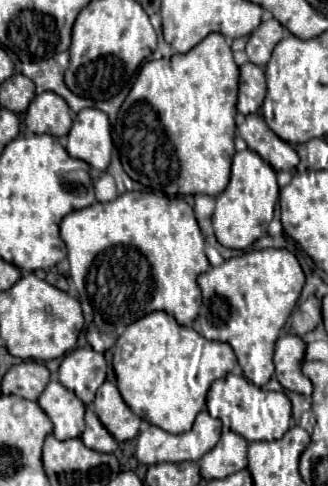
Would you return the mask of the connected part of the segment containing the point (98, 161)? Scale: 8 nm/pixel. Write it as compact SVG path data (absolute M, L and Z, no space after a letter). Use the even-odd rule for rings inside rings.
M94 107L76 113L74 125L68 133L66 151L70 153L70 157L82 159L88 165L104 171L110 163L110 153L112 153L108 115Z

